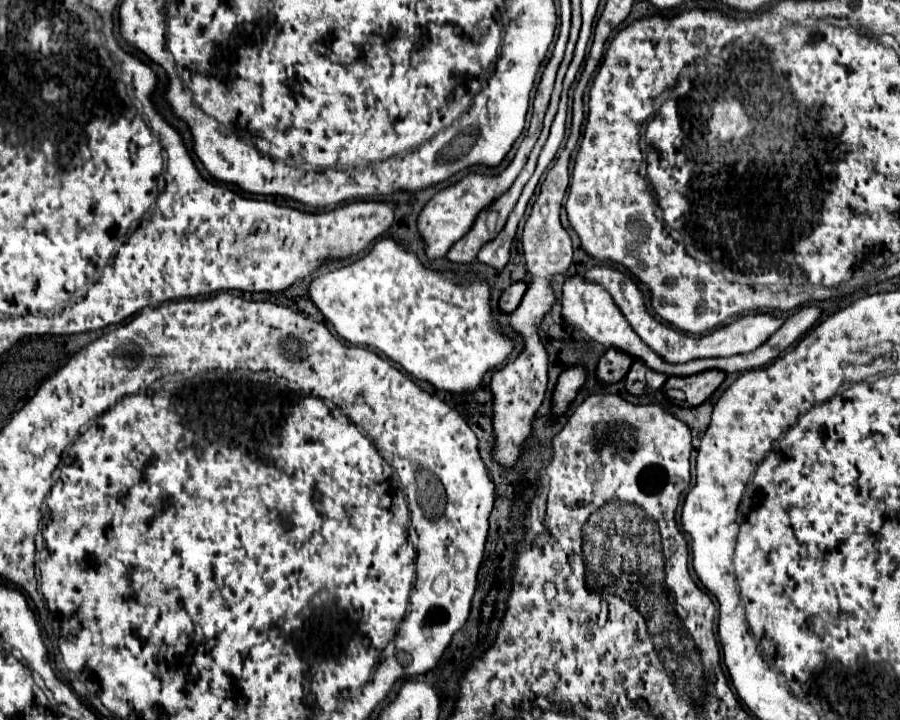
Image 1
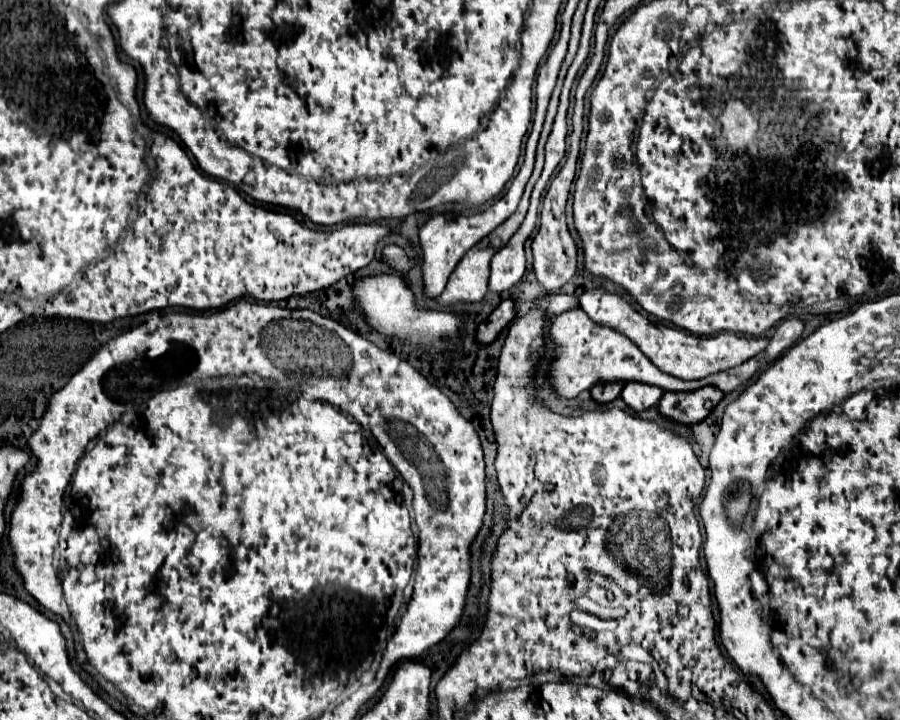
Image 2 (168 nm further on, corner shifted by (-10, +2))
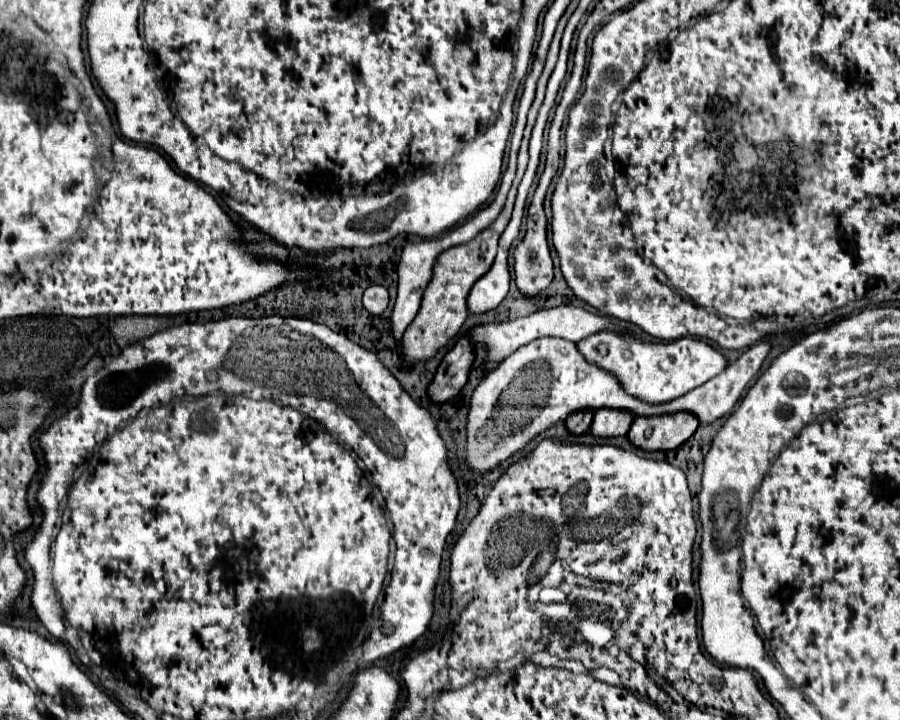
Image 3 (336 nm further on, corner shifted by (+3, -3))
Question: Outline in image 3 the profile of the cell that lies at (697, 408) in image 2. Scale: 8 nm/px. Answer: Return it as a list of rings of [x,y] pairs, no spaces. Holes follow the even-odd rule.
[[[689,413],[663,417],[637,417],[627,433],[629,441],[643,451],[671,451],[683,445],[699,427]]]

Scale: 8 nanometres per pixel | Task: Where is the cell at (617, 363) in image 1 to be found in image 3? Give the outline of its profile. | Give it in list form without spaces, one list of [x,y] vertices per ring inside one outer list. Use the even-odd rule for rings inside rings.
[[[591,411],[573,413],[573,415],[565,421],[565,427],[567,427],[567,431],[571,431],[573,435],[583,435],[583,433],[589,429],[589,425],[591,425],[591,417],[593,417]]]

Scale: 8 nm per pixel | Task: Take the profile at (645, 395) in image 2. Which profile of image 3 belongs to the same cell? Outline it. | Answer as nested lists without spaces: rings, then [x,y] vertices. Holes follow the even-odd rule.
[[[601,409],[601,411],[595,411],[589,431],[595,439],[623,437],[623,435],[627,435],[631,423],[633,423],[633,415],[629,411]]]

